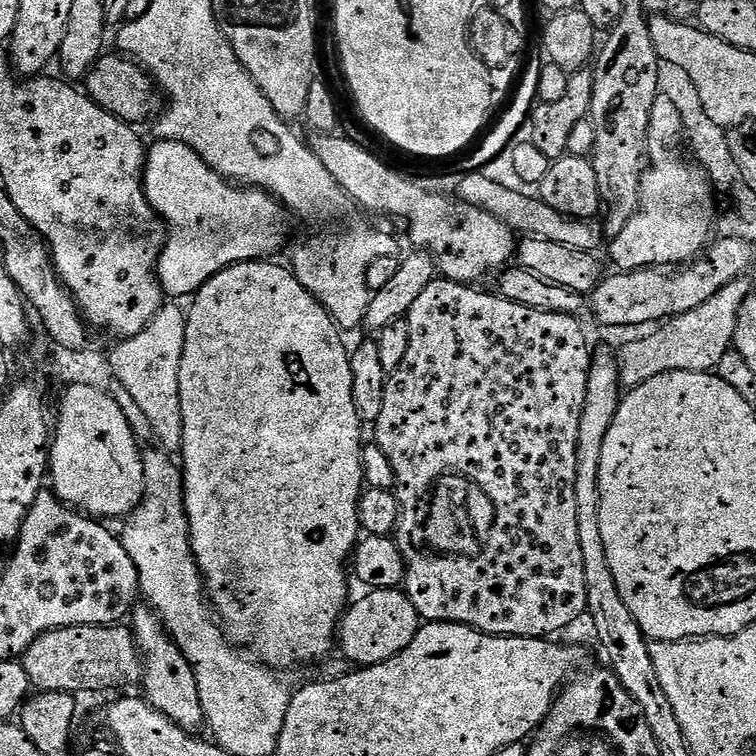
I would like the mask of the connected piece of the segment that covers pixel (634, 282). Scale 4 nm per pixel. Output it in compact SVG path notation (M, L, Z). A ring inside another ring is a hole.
M728 236L725 240L716 238L687 264L658 264L634 272L616 270L613 276L605 275L590 293L590 312L592 308L597 322L608 328L620 328L623 324L655 325L702 306L714 298L722 286L745 275L751 264L750 241L740 236Z

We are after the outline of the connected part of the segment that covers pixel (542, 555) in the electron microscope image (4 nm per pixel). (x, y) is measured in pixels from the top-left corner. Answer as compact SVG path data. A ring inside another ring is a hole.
M437 278L430 282L430 286L426 286L426 290L422 290L422 295L414 301L414 306L410 306L406 317L408 329L410 330L410 346L406 346L406 358L402 358L402 366L398 366L398 370L394 370L388 377L388 384L384 387L382 414L378 414L374 425L374 431L376 431L374 442L382 450L382 454L386 454L386 458L390 458L390 466L394 466L394 478L396 479L394 491L400 503L400 517L398 518L394 539L404 558L402 588L403 591L407 592L414 610L420 615L421 621L438 624L465 624L467 628L473 628L491 636L552 638L557 635L555 632L570 627L579 616L583 617L588 611L586 573L584 567L582 567L582 546L578 546L578 494L576 493L576 485L578 483L579 460L576 451L579 448L579 422L582 421L583 407L586 405L587 376L590 374L593 349L588 348L588 336L584 333L583 326L579 324L581 321L577 317L527 308L518 302L503 300L501 296L497 296L491 291L488 291L489 293L479 292L476 288L479 287L460 284L456 280Z

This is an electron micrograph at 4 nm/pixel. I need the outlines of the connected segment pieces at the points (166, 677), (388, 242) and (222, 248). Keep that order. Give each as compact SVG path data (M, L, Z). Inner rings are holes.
M147 606L140 607L131 613L130 631L135 636L141 653L143 699L162 714L166 714L170 722L174 722L186 732L195 733L196 727L204 724L204 715L202 702L198 698L198 682L194 682L194 670L190 670L190 662L186 662L182 650L178 650L171 636L165 632L159 616Z
M360 224L349 236L340 236L336 241L312 240L309 244L298 245L292 252L290 271L296 281L330 313L337 328L359 329L372 301L373 292L366 282L370 262L379 256L400 256L401 252L399 242L390 233Z
M157 139L156 145L149 147L146 152L144 162L144 193L150 202L150 206L156 212L156 215L164 221L166 229L166 239L164 242L164 252L160 255L160 261L156 264L156 276L160 280L160 287L164 289L164 295L168 298L176 298L172 296L188 296L187 298L195 297L201 286L206 282L210 282L210 278L217 276L222 270L226 270L235 264L246 264L249 260L267 261L284 243L288 240L288 219L289 213L286 211L283 204L271 196L268 192L264 192L260 188L251 186L241 186L239 183L233 182L215 172L210 165L205 162L201 156L194 151L190 146L186 146L177 140L162 140Z

